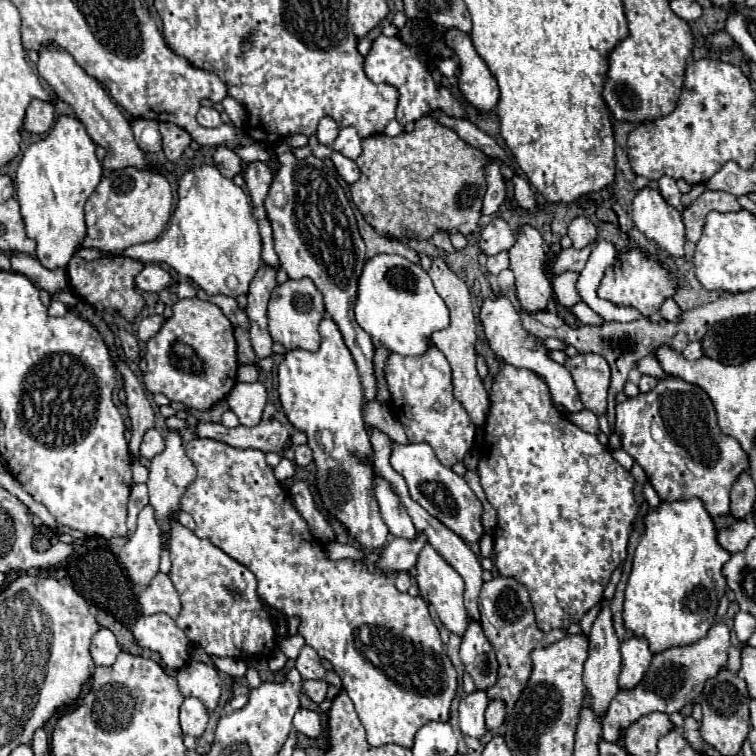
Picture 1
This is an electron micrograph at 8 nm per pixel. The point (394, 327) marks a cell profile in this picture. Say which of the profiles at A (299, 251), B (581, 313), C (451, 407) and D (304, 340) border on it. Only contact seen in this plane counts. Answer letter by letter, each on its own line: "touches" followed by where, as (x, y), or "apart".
A: touches (354, 307)
B: apart
C: touches (411, 356)
D: apart

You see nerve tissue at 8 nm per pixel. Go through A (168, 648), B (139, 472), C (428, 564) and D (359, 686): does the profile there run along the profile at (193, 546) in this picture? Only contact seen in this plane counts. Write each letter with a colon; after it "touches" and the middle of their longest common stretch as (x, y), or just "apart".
A: touches (183, 631)
B: apart
C: apart
D: touches (239, 563)

